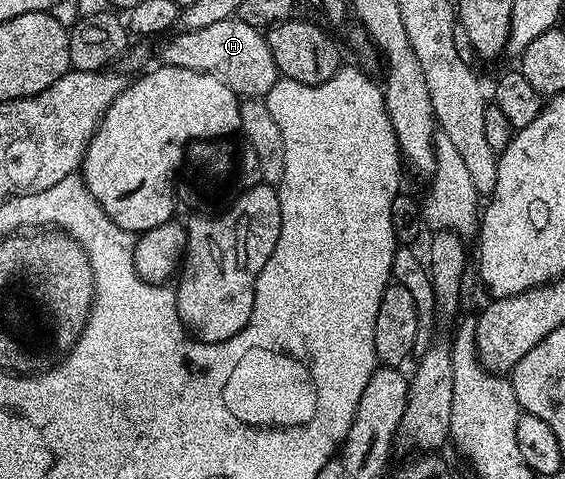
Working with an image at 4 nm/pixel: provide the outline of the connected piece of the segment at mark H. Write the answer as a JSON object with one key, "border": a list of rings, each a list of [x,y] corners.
{"border":[[[239,19],[213,23],[211,27],[198,27],[198,31],[180,31],[169,36],[160,49],[159,60],[165,65],[186,67],[190,71],[202,71],[222,79],[244,99],[267,98],[270,87],[278,79],[274,55],[270,53],[267,36],[257,26]]]}

